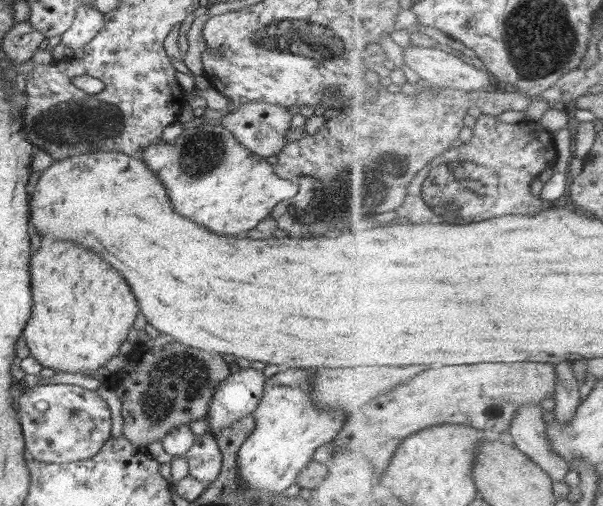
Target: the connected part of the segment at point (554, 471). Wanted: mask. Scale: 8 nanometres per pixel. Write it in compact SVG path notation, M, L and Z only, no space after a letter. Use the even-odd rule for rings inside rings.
M530 403L522 407L514 417L509 432L521 451L536 460L555 481L565 482L565 477L573 468L562 455L554 451L545 412L540 404Z

